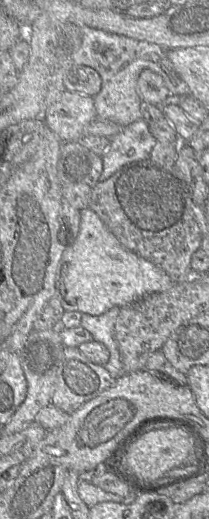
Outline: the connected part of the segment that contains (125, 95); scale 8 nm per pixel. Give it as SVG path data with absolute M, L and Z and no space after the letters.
M84 25L79 26L78 31L80 45L72 53L72 65L92 68L98 72L102 80L99 93L93 97L97 119L126 127L143 118L140 109L142 100L137 90L137 80L143 70L151 70L160 75L171 97L180 98L190 94L188 85L177 75L168 60L169 49Z

